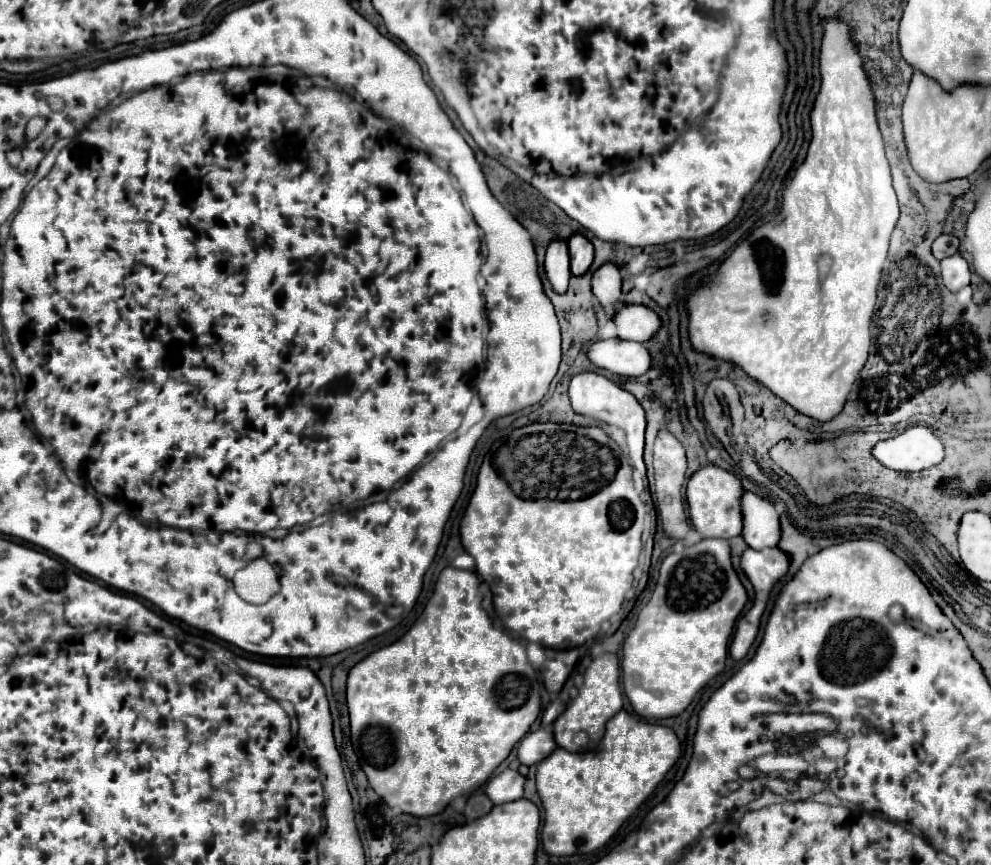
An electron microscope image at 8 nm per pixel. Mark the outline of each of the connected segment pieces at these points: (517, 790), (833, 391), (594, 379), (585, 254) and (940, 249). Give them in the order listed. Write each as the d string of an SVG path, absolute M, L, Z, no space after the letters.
M506 769L486 783L486 795L494 805L520 799L524 793L524 777L518 771Z
M838 19L828 21L824 27L824 41L822 41L822 51L820 51L820 73L822 73L822 89L812 109L812 141L808 147L808 155L806 155L806 161L798 167L792 183L784 191L784 201L782 201L782 209L778 217L762 225L760 229L756 229L748 239L740 241L736 249L732 251L732 255L720 265L720 271L714 277L708 277L704 281L704 287L694 291L688 297L686 307L690 313L690 341L694 349L740 365L750 377L766 385L782 401L794 405L794 409L798 409L800 413L810 415L818 421L830 421L834 415L842 411L844 401L850 393L850 387L866 363L868 347L870 347L870 319L872 319L872 311L876 303L876 291L878 291L884 259L888 253L888 239L898 221L900 211L898 211L896 193L892 189L890 167L884 155L880 129L878 129L876 115L874 115L874 95L870 91L866 73L862 69L862 59L854 43L850 41L850 27Z
M580 373L570 381L570 401L572 401L572 409L584 417L596 419L596 421L604 421L608 425L620 427L626 433L626 441L628 441L628 449L630 449L630 457L632 461L642 467L642 451L644 451L644 429L646 429L646 417L644 417L644 407L638 403L638 399L624 391L622 387L618 387L616 383L612 383L610 379L598 375L598 373Z
M572 235L568 239L568 251L570 251L570 269L572 275L580 277L584 275L592 261L594 261L594 247L584 235Z
M940 235L940 237L946 237L946 239L934 241L934 245L932 245L934 257L936 257L936 259L944 259L944 257L954 255L954 253L958 251L958 245L960 245L958 237L954 237L954 235Z

